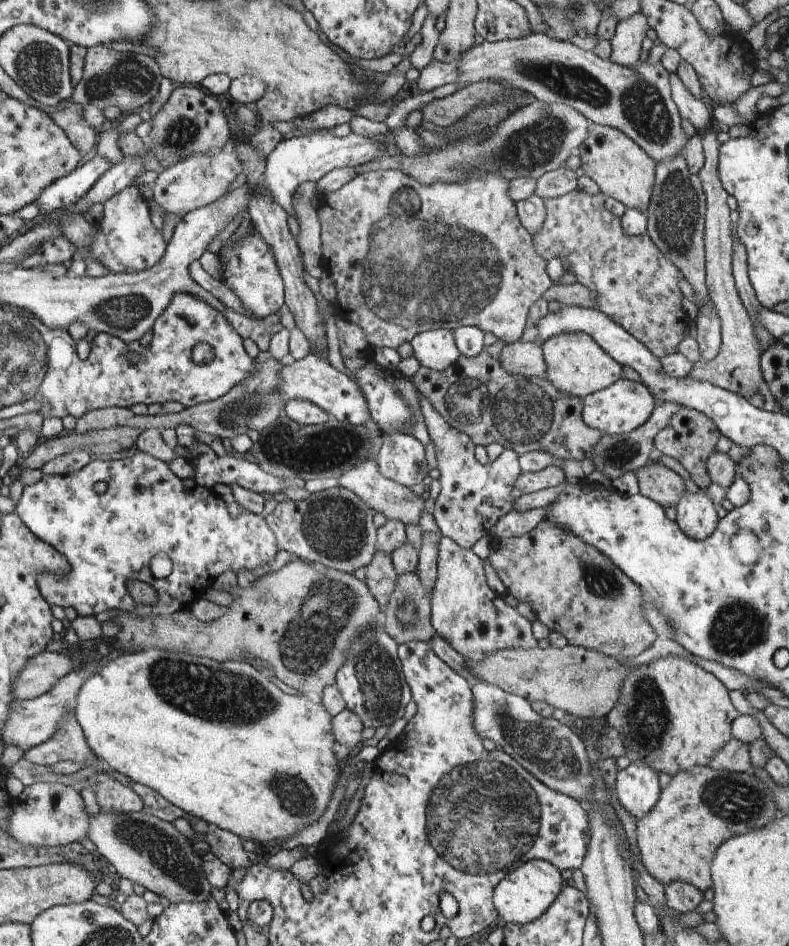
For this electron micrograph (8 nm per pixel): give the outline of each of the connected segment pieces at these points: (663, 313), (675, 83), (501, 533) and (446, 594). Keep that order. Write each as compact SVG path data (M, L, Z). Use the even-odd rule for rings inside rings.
M574 189L556 198L543 198L546 218L542 228L533 236L537 253L546 261L550 258L566 258L569 272L574 274L578 283L598 294L596 309L608 314L614 322L625 327L634 338L643 343L659 359L678 353L678 344L684 340L684 330L690 326L691 319L682 312L682 294L678 288L678 266L666 258L650 235L628 236L622 226L621 218L606 206L604 193L587 194L584 190Z
M670 73L672 83L672 96L680 108L680 113L696 128L698 133L707 130L706 124L710 122L710 112L702 100L690 94L680 80L677 73Z
M546 507L528 512L516 512L511 510L495 524L491 536L498 538L512 538L525 535L530 532L540 521L546 518Z
M442 537L438 542L437 577L431 594L431 624L435 634L446 640L456 652L463 656L466 662L470 663L488 658L490 654L497 653L498 650L534 649L538 644L536 638L532 636L530 622L488 588L482 560L472 552L472 549L461 547L450 537Z

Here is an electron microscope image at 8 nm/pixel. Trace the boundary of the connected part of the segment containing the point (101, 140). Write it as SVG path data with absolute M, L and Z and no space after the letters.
M137 111L130 114L121 124L109 124L104 130L99 132L94 152L100 154L102 158L106 158L112 164L122 162L125 154L121 150L119 139L122 134L134 130L141 122L143 122L142 118L140 117L139 111Z

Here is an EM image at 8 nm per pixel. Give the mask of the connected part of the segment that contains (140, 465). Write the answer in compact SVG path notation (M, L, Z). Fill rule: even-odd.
M138 450L121 460L95 459L70 476L44 475L36 484L23 488L20 500L15 504L15 513L38 540L47 542L53 550L61 551L70 563L70 572L62 578L53 575L38 578L37 583L46 602L63 609L72 607L83 617L94 617L106 610L132 612L138 617L167 617L176 610L189 610L200 599L202 590L213 586L216 576L225 571L236 575L246 570L256 574L265 572L279 551L277 537L262 515L245 510L237 518L232 518L226 510L226 503L216 496L213 488L199 485L194 479L176 480L162 459ZM99 480L107 484L103 494L94 490L94 484ZM156 554L166 554L172 560L174 570L168 578L152 578L148 566ZM128 580L150 584L158 592L160 602L156 606L134 604L126 590Z

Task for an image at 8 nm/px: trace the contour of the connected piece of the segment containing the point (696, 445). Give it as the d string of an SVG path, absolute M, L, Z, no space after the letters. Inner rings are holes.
M682 407L670 418L666 428L656 434L654 444L660 452L678 460L686 468L691 479L702 490L706 489L711 483L710 476L706 472L706 460L715 452L714 448L716 448L721 435L715 422L708 418L706 414L702 414L702 412L694 410L694 408Z

